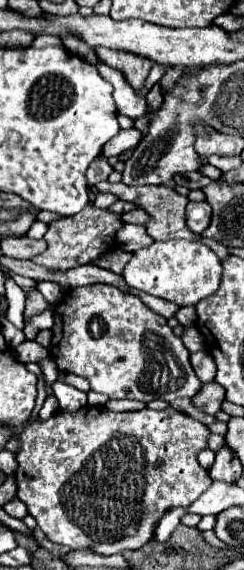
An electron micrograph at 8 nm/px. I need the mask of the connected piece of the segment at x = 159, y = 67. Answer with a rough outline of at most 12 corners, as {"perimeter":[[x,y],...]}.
{"perimeter":[[153,64],[149,72],[149,80],[145,84],[145,92],[137,92],[145,96],[153,84],[157,84],[165,72],[167,66]]}

